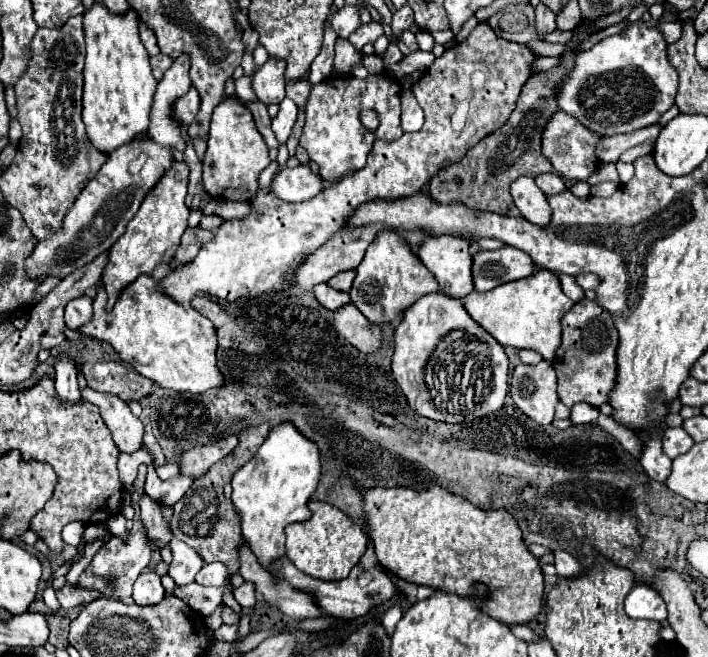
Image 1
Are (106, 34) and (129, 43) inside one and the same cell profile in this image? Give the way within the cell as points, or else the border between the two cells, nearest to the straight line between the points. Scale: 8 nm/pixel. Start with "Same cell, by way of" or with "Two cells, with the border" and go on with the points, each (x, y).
Same cell, by way of (119, 37)

